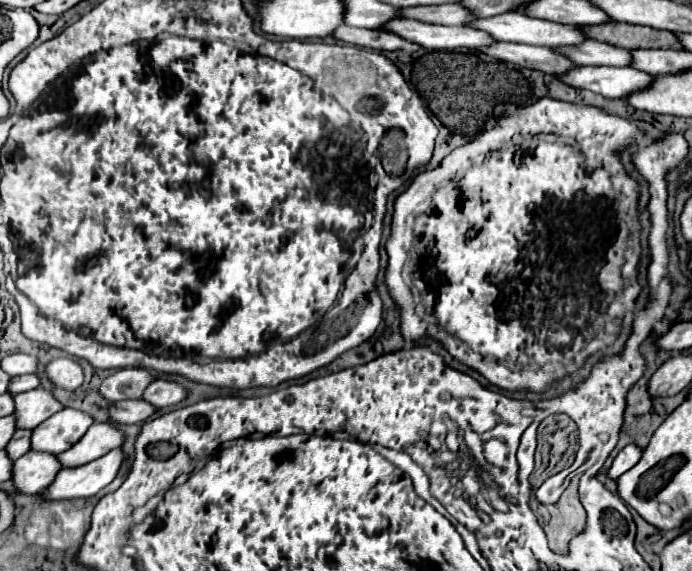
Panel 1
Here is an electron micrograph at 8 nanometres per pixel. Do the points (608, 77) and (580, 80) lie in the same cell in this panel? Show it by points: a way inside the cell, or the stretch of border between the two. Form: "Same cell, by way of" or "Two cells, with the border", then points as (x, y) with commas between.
Same cell, by way of (594, 74)

